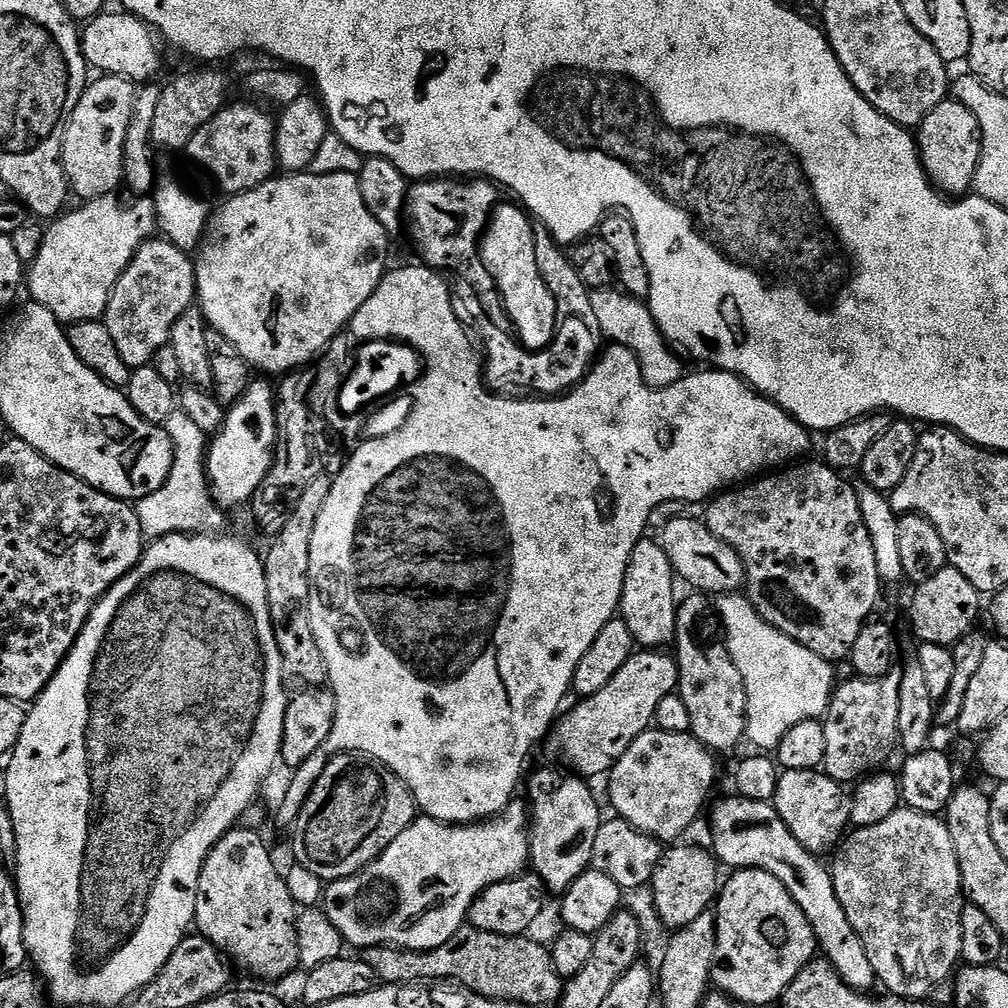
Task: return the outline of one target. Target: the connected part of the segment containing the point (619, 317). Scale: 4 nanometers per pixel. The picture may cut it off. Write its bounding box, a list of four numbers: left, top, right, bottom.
[591,286,682,390]

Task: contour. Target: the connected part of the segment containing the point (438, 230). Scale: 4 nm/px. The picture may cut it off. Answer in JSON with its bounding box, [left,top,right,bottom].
[406,178,496,270]

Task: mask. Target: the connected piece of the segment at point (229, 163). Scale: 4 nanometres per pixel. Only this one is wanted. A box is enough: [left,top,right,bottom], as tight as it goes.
[186,102,278,194]

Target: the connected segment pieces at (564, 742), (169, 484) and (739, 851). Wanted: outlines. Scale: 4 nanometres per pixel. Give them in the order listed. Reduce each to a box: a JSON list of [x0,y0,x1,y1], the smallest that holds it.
[[550,650,680,778],[134,410,225,541],[711,795,878,992]]

